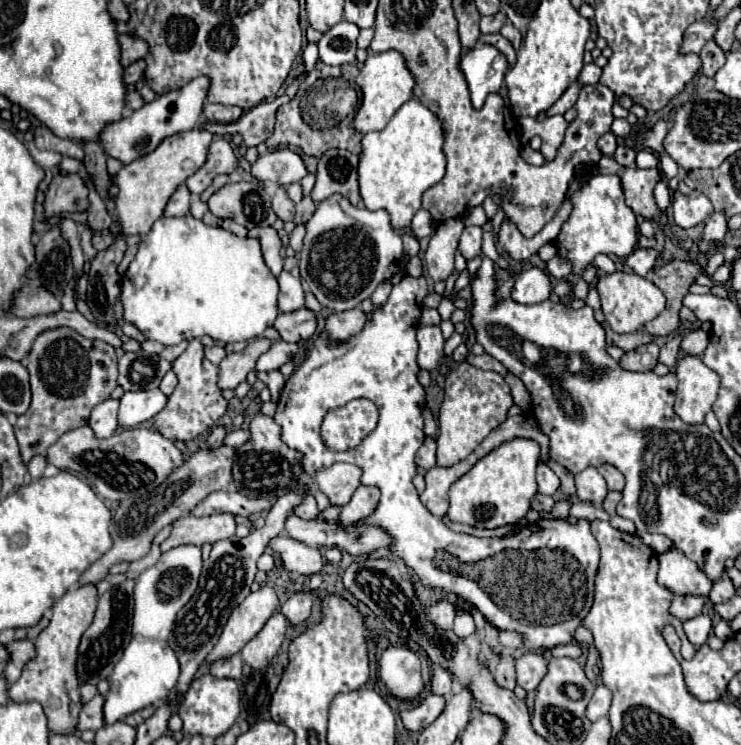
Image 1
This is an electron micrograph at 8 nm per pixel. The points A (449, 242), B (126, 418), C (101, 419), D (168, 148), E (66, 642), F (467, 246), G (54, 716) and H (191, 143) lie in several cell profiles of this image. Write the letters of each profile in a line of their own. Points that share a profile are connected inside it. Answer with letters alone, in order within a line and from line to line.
A
B
C
D H
E G
F

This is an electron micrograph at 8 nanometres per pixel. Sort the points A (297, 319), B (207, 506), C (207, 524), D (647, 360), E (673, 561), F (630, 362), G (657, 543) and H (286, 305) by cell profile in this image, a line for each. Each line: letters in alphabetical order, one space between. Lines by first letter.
A
B
C
D F
E
G
H

